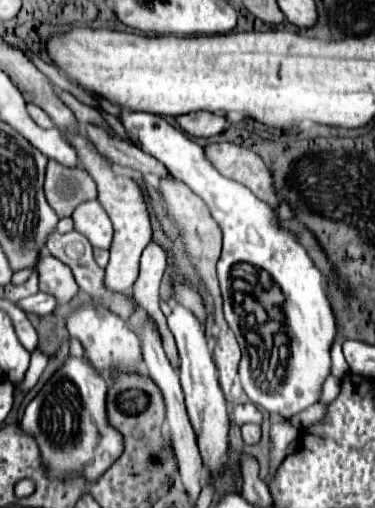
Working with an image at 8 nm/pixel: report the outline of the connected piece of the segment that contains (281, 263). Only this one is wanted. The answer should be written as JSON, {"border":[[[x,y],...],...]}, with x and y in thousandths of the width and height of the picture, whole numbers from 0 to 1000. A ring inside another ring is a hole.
{"border":[[[331,220],[325,244],[363,287],[427,315],[469,354],[507,366],[507,374],[555,402],[571,433],[597,457],[597,488],[581,516],[581,551],[597,587],[597,622],[640,673],[651,701],[645,720],[661,724],[645,732],[667,736],[667,744],[640,744],[656,780],[688,803],[747,819],[784,819],[843,795],[853,787],[859,756],[880,740],[880,685],[896,665],[896,638],[864,579],[864,547],[859,539],[848,539],[848,528],[827,512],[821,496],[811,496],[784,461],[741,445],[741,425],[715,409],[715,402],[688,394],[661,370],[645,370],[645,362],[597,350],[549,315],[539,287],[496,272],[496,264],[453,248],[437,232],[395,220]],[[635,516],[677,520],[677,528],[720,535],[720,543],[731,543],[731,559],[752,567],[752,583],[760,583],[752,606],[763,628],[763,657],[747,669],[747,681],[736,681],[725,650],[715,654],[715,661],[661,661],[661,654],[645,650],[640,622],[624,614],[613,567],[613,535]]]}

